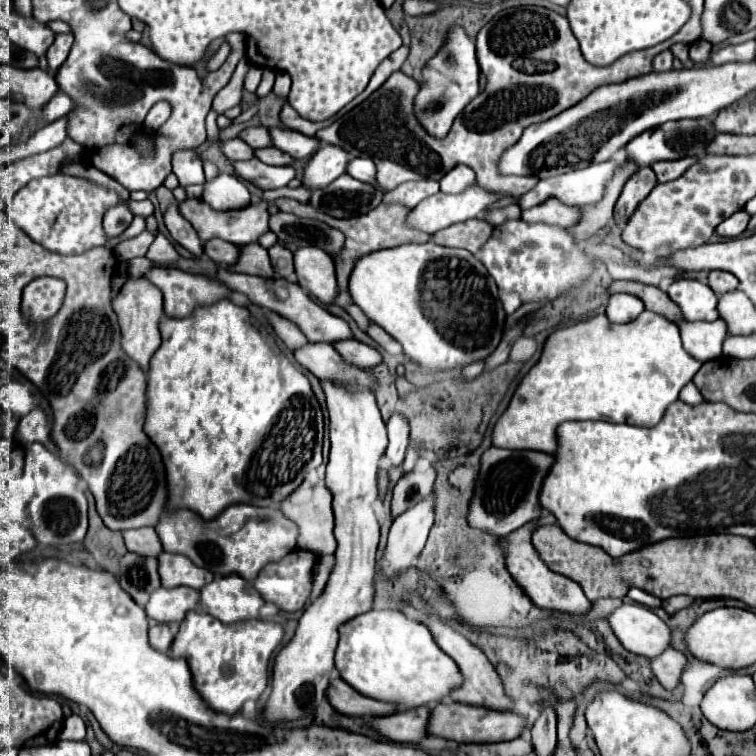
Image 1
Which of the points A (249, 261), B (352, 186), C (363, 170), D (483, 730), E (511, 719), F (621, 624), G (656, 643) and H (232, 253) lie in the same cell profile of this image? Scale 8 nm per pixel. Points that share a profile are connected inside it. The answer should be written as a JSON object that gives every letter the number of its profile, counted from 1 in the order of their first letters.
{"A":1,"B":2,"C":3,"D":4,"E":4,"F":5,"G":5,"H":6}

